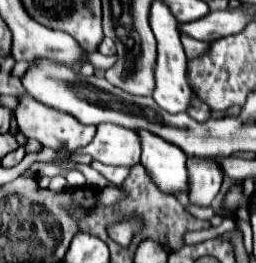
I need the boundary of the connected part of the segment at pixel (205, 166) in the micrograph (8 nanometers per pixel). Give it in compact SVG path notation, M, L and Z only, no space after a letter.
M187 157L187 171L191 181L191 191L187 191L189 203L209 207L221 189L223 181L221 169L215 165L213 159Z

